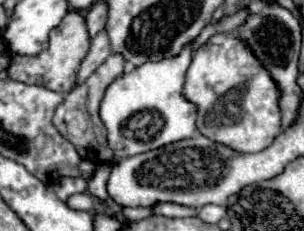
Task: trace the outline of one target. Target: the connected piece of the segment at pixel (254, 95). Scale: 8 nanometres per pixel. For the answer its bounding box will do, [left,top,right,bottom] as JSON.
[184,33,280,153]

